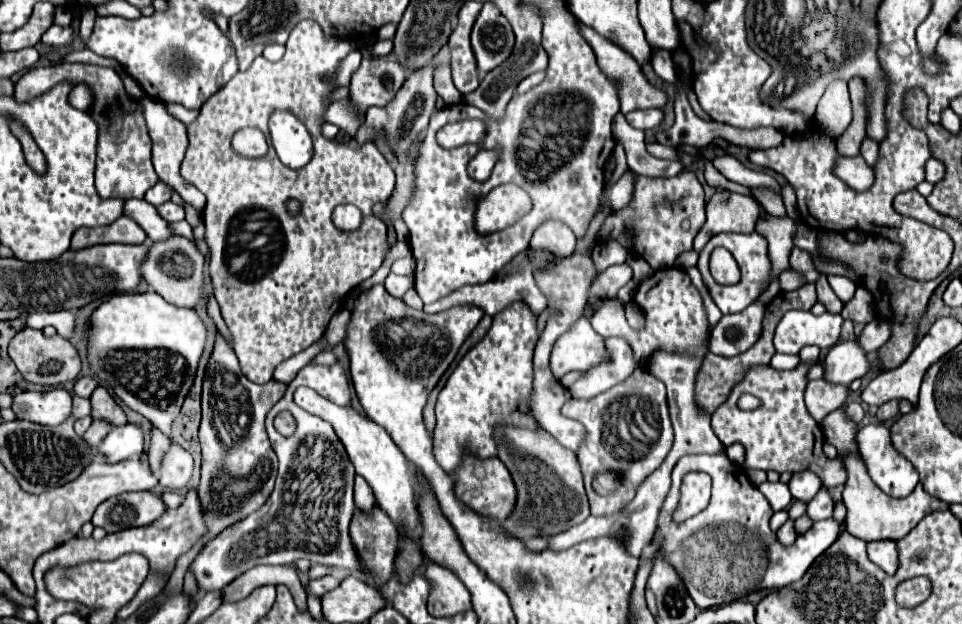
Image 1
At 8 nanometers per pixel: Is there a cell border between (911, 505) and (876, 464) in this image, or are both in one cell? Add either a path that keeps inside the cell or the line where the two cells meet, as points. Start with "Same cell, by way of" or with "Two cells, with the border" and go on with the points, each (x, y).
Two cells, with the border (858, 451), (864, 460), (867, 473), (872, 482), (882, 492), (885, 492), (885, 495), (894, 498), (905, 498), (914, 491), (914, 488), (919, 483)

